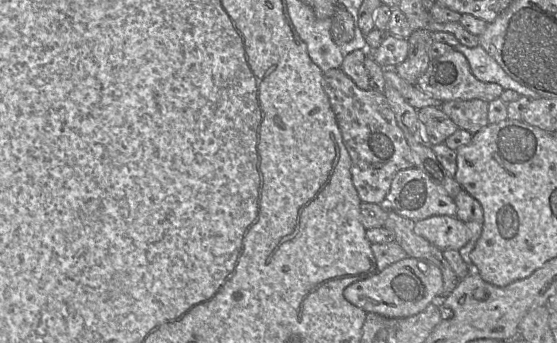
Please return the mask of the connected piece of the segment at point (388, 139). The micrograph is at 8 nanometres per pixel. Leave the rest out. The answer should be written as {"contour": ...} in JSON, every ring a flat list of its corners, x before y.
{"contour":[[341,68,323,72,322,86,351,158,352,182,362,202,385,204,395,174,415,167,413,153,398,126,385,95,371,89,361,89]]}

